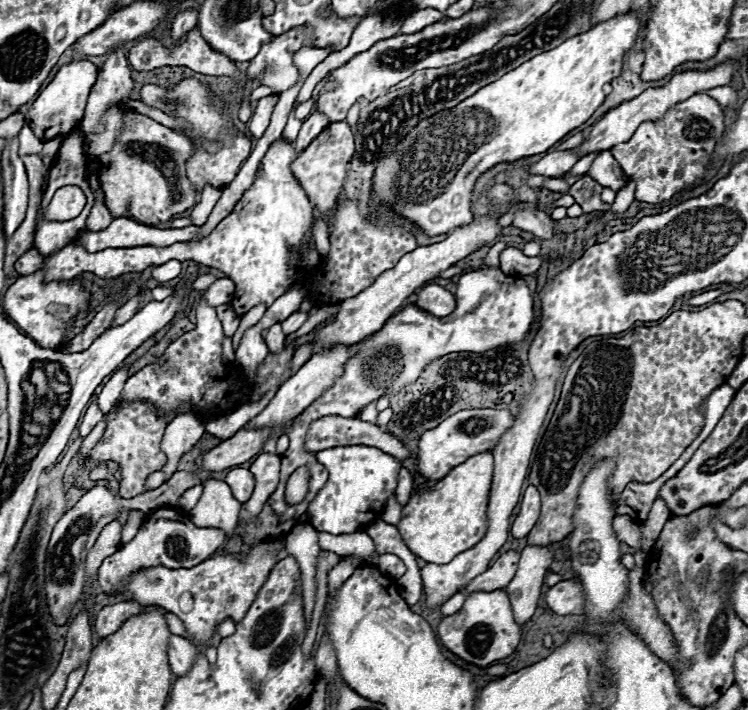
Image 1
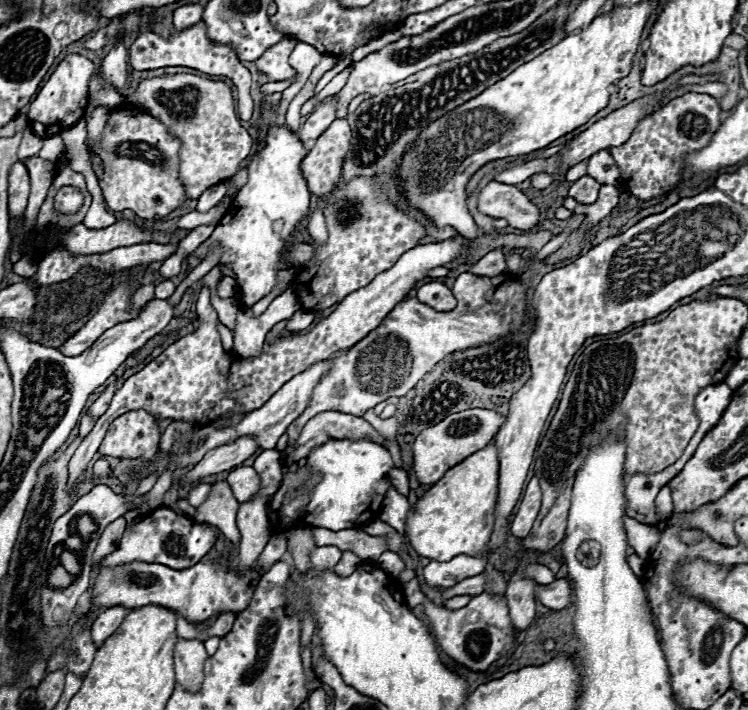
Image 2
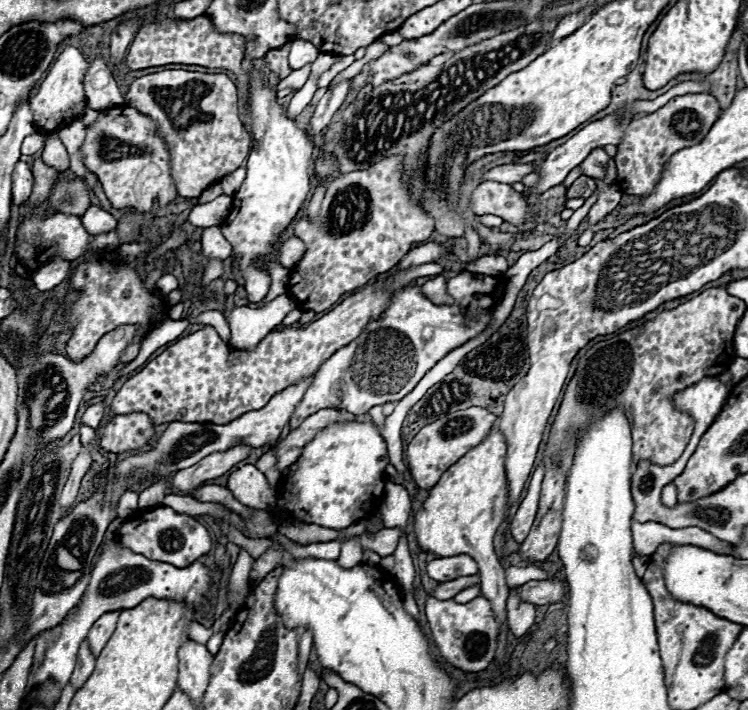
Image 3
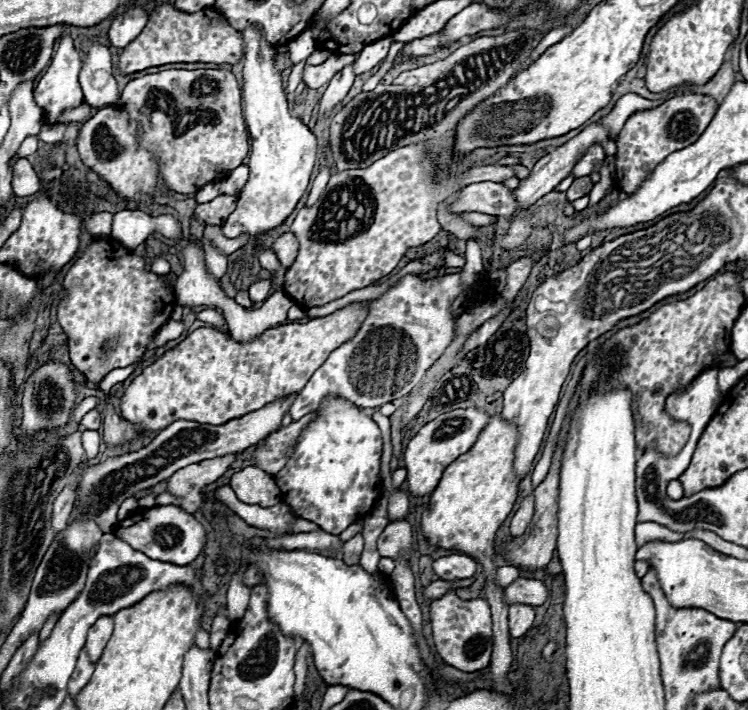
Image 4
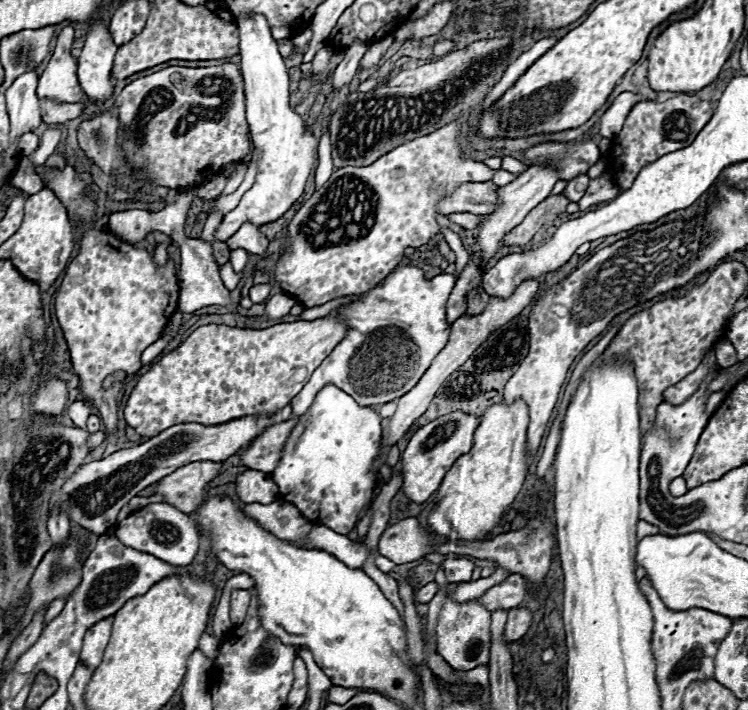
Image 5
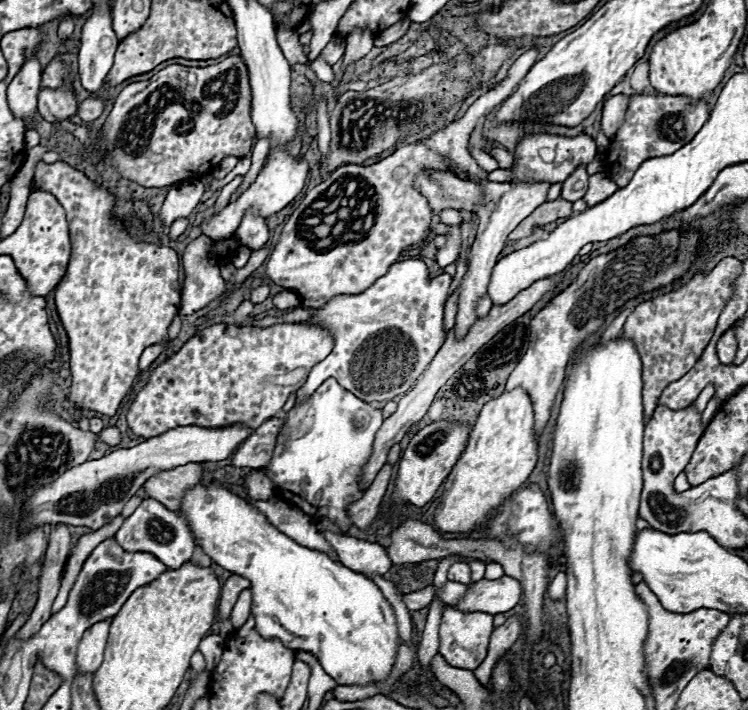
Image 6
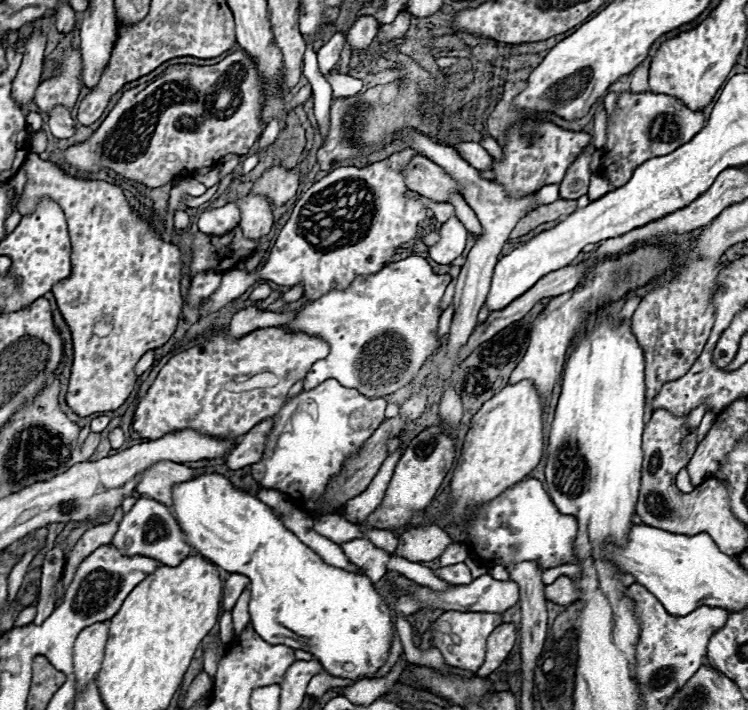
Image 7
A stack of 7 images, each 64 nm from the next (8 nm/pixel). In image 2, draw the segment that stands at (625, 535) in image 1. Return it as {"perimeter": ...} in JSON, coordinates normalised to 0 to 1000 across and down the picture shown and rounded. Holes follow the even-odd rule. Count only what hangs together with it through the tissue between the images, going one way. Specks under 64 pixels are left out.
{"perimeter":[[[834,727],[832,732],[834,746],[837,746],[837,758],[840,758],[840,769],[848,772],[848,777],[856,786],[864,786],[880,766],[882,755],[885,755],[885,744],[869,741],[869,738],[856,738],[848,730]]]}

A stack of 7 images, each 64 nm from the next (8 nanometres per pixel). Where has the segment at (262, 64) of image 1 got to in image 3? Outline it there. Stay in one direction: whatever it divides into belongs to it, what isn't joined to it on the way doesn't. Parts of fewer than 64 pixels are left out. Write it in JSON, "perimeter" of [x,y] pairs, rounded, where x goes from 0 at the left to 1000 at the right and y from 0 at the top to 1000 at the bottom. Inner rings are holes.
{"perimeter":[[[388,59],[374,65],[374,68],[364,68],[356,73],[353,79],[353,90],[356,96],[369,107],[369,110],[382,110],[390,96],[385,93],[385,73],[388,73]]]}

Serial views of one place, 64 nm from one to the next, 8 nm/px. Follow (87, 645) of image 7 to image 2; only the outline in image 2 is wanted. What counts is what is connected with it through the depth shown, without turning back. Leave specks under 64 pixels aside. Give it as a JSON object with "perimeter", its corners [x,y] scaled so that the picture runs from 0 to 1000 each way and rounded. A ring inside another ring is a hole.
{"perimeter":[[[150,854],[150,856],[142,856],[131,865],[128,876],[123,879],[123,901],[128,910],[134,910],[144,896],[150,896],[160,876],[166,873],[166,868],[171,868],[171,862],[176,862],[176,856],[168,856],[168,854]]]}

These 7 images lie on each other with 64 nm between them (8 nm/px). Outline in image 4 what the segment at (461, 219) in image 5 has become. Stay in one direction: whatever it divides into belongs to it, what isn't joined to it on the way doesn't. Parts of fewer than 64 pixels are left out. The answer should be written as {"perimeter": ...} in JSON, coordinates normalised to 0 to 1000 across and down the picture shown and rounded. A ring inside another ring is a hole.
{"perimeter":[[[636,299],[618,301],[618,307],[623,307],[631,318],[655,318],[655,315],[660,315],[666,310],[666,307],[655,304],[655,301],[636,301]]]}

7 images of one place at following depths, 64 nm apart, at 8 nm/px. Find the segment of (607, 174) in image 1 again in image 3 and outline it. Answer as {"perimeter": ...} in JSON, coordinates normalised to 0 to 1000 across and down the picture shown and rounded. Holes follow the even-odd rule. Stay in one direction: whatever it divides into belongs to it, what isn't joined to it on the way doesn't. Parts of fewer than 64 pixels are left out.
{"perimeter":[[[797,208],[775,234],[778,234],[778,242],[783,248],[791,248],[791,251],[807,251],[810,248],[810,234],[816,228],[816,220],[805,211],[805,208]]]}

